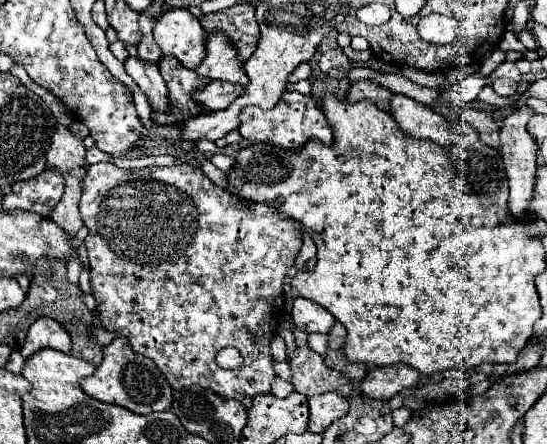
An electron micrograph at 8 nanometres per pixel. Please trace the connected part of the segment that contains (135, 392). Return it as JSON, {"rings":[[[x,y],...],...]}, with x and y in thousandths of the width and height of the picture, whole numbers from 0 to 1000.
{"rings":[[[214,757],[199,779],[188,784],[185,820],[177,824],[170,847],[148,856],[148,874],[152,874],[152,883],[159,883],[159,892],[166,892],[181,905],[214,910],[247,932],[276,932],[276,928],[305,923],[313,910],[313,896],[316,896],[302,847],[294,847],[291,829],[280,820],[280,811],[272,811],[258,797],[247,797],[236,784],[232,766],[221,757]]]}

